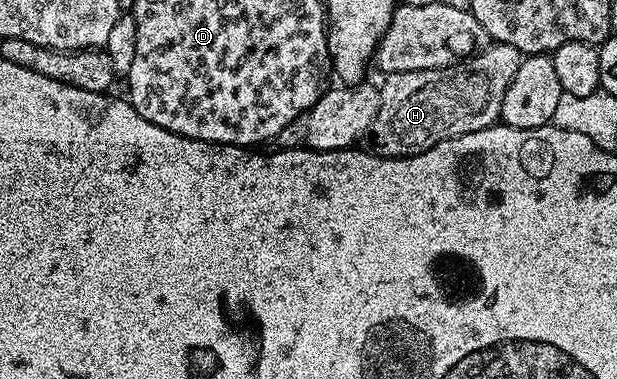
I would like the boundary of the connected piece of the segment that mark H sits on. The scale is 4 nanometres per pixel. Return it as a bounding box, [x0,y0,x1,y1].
[371,42,523,160]

